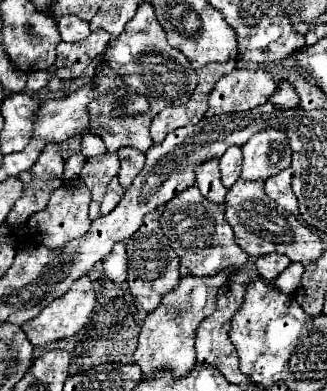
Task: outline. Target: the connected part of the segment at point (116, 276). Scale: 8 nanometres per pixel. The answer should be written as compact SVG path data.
M116 243L110 255L102 261L104 263L104 273L108 279L114 283L126 281L126 247L124 243Z

